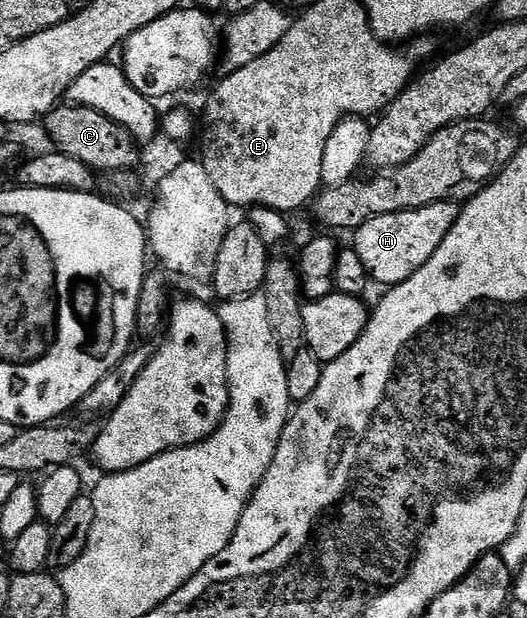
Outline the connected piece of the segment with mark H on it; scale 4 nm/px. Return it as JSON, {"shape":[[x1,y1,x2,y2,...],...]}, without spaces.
{"shape":[[436,202,407,212,375,216,364,222,352,235,351,248,359,252,370,279,376,285,378,282,381,288,392,288,415,276,415,272,419,272,419,268,423,268,423,264,435,256,439,244,443,244,447,232,451,232,458,213,458,203]]}

